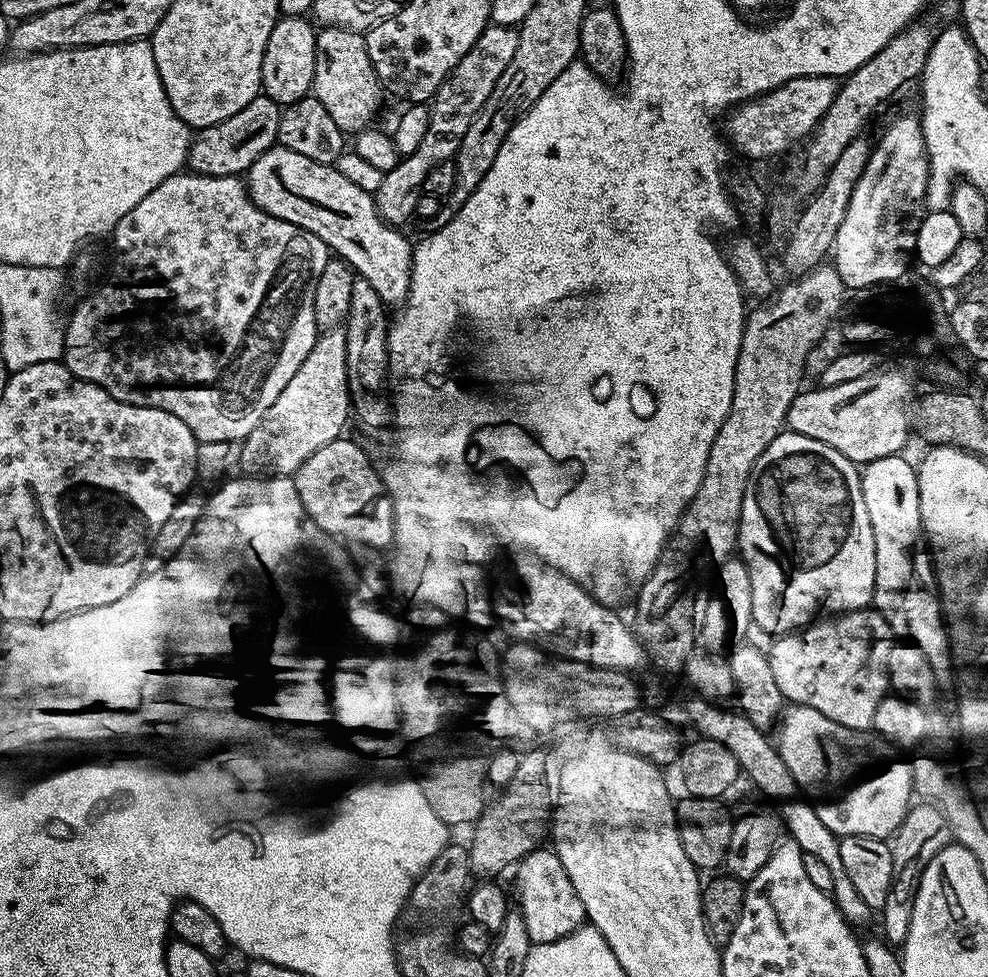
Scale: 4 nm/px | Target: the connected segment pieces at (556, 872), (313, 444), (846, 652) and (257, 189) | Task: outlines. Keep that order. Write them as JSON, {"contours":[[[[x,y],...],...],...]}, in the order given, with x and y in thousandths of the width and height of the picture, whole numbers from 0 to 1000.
{"contours":[[[[548,866],[540,869],[536,877],[536,883],[538,883],[538,893],[530,893],[522,901],[522,917],[520,913],[520,921],[521,924],[522,921],[526,924],[523,925],[524,932],[530,938],[532,952],[536,956],[539,966],[561,964],[592,945],[593,939],[589,927],[589,919],[585,919],[585,915],[581,911],[581,903],[577,903],[577,895],[573,895],[569,882],[563,877],[563,873],[558,867]]],[[[347,335],[325,339],[306,375],[289,391],[285,403],[277,407],[273,420],[265,424],[261,436],[243,454],[242,482],[255,489],[296,487],[330,452],[338,452],[349,445],[348,437],[356,422],[356,403],[352,399],[350,375],[350,342]]],[[[886,621],[842,628],[782,655],[776,664],[777,677],[795,718],[820,723],[860,747],[882,746],[889,719],[901,708],[899,683],[905,658],[902,641]]],[[[277,149],[273,154],[269,154],[269,158],[265,158],[251,172],[249,191],[251,200],[254,201],[259,212],[269,220],[285,223],[285,227],[294,227],[298,231],[318,240],[343,265],[350,267],[363,286],[374,289],[374,293],[379,293],[379,297],[383,297],[383,305],[387,305],[389,312],[405,313],[413,306],[417,288],[418,247],[413,247],[405,238],[408,236],[404,232],[394,229],[392,225],[385,222],[378,198],[366,194],[358,186],[354,186],[349,179],[343,177],[339,170],[318,166],[318,162],[310,162],[293,151]]]]}

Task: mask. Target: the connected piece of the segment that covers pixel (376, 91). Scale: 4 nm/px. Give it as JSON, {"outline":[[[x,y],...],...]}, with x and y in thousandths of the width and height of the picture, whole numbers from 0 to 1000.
{"outline":[[[325,28],[320,34],[320,62],[315,97],[330,108],[334,121],[342,125],[349,137],[365,135],[373,130],[385,111],[387,87],[374,63],[368,37],[359,29]]]}

